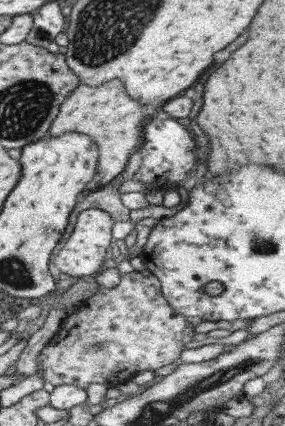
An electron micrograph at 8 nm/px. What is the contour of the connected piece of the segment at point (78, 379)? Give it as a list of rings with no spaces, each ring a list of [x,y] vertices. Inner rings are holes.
[[[135,270],[121,274],[115,287],[98,288],[91,297],[79,303],[76,310],[65,323],[65,337],[63,325],[60,325],[59,337],[49,340],[37,356],[43,370],[43,381],[51,383],[54,387],[66,385],[85,389],[92,383],[116,385],[126,382],[137,371],[153,372],[163,365],[169,365],[180,357],[183,345],[191,341],[193,330],[202,322],[200,318],[189,319],[179,315],[162,296],[158,279],[152,274],[143,276]]]

